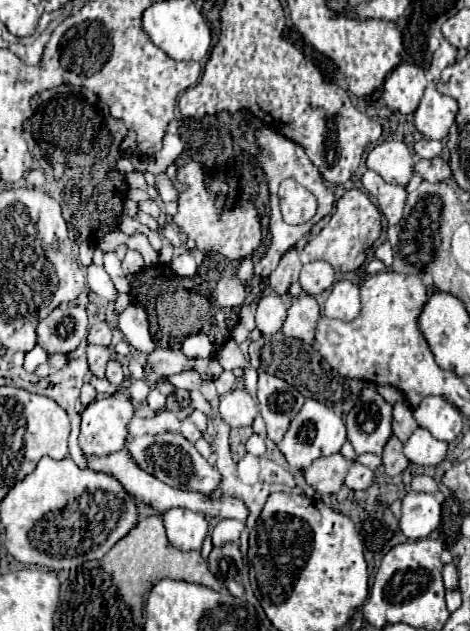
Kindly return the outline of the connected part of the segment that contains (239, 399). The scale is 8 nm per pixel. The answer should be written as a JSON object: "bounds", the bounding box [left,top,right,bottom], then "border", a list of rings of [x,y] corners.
{"bounds":[220,388,258,428],"border":[[[236,388],[220,398],[220,416],[226,420],[232,428],[242,428],[242,426],[252,426],[254,418],[258,414],[258,406],[252,400],[252,396]]]}

